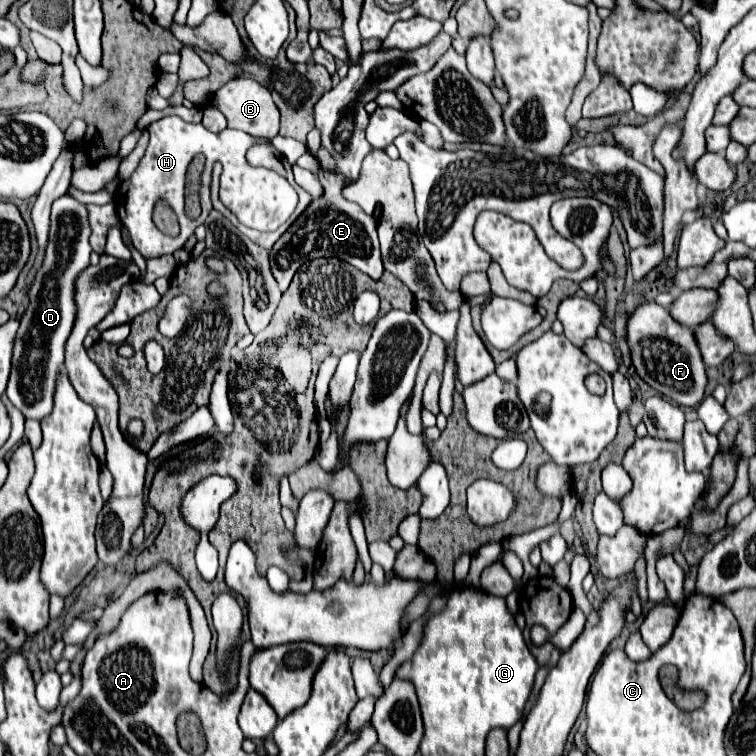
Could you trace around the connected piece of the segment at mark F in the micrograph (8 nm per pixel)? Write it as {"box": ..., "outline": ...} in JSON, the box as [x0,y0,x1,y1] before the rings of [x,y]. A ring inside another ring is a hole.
{"box":[627,304,707,408],"outline":[[[641,304],[629,318],[627,340],[637,374],[659,394],[685,408],[697,408],[705,398],[707,366],[699,352],[693,328],[683,328],[659,304]]]}

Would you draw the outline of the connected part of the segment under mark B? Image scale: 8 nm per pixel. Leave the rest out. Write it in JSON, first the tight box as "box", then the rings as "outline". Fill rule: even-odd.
{"box":[213,80,279,138],"outline":[[[233,80],[217,90],[213,104],[225,114],[229,128],[243,130],[257,138],[275,138],[279,132],[279,110],[271,98],[271,92],[253,80]]]}

